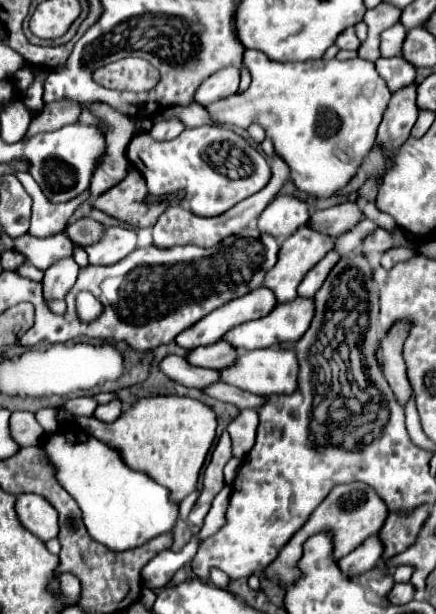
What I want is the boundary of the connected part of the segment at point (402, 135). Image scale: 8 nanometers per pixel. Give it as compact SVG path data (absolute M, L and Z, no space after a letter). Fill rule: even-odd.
M409 84L391 94L389 106L383 114L383 122L377 130L377 144L381 144L389 156L393 156L401 144L409 138L409 132L417 120L417 84Z

